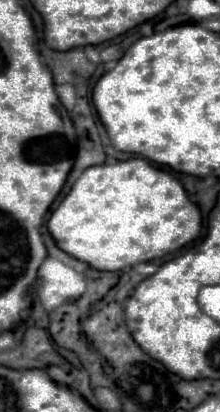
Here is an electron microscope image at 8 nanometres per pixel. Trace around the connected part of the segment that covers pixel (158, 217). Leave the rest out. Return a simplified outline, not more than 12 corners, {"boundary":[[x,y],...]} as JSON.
{"boundary":[[146,159],[88,167],[48,219],[100,271],[200,233],[180,181]]}

